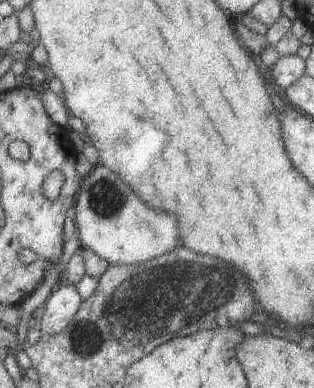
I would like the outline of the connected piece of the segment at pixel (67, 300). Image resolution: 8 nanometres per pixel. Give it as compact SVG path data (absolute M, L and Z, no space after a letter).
M68 284L58 288L45 303L41 332L54 335L65 330L78 313L82 302L83 299L74 285Z

